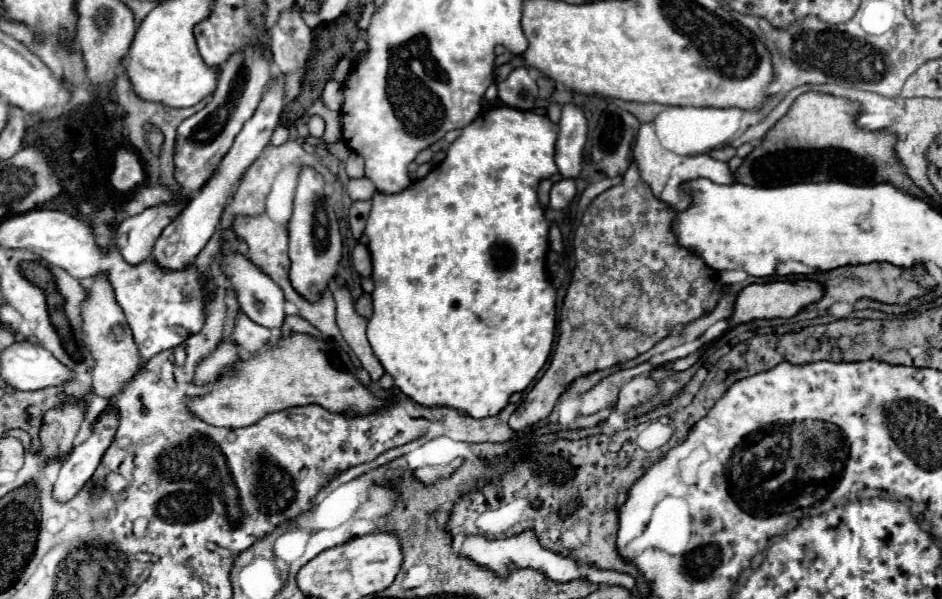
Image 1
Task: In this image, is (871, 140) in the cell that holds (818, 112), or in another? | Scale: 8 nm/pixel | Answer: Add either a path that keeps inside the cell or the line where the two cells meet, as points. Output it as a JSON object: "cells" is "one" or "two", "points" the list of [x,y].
{"cells":"one","points":[[843,128]]}

